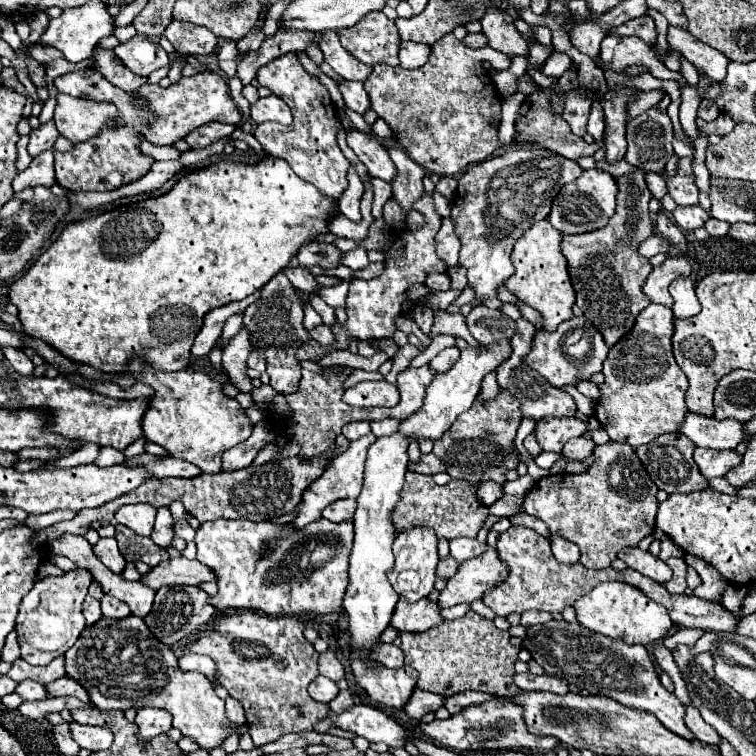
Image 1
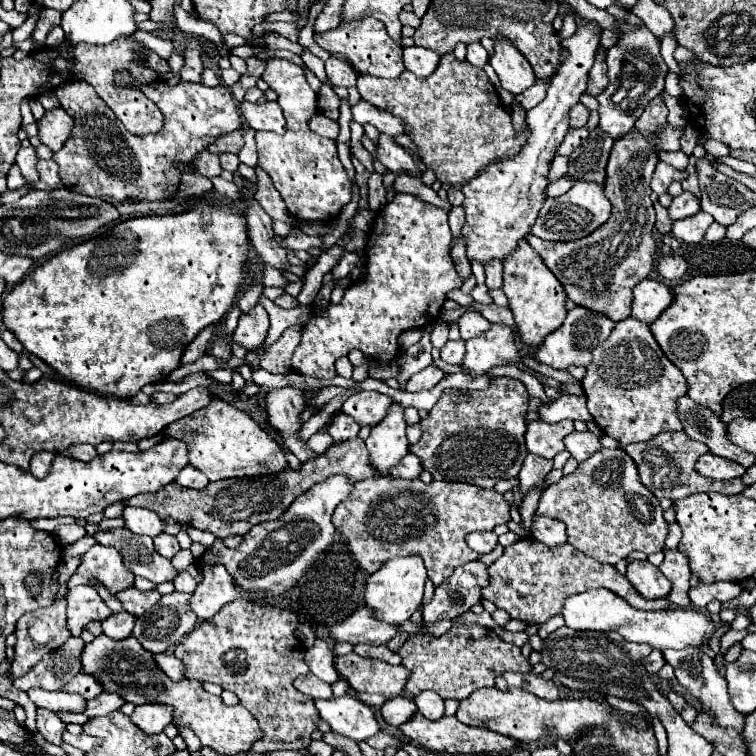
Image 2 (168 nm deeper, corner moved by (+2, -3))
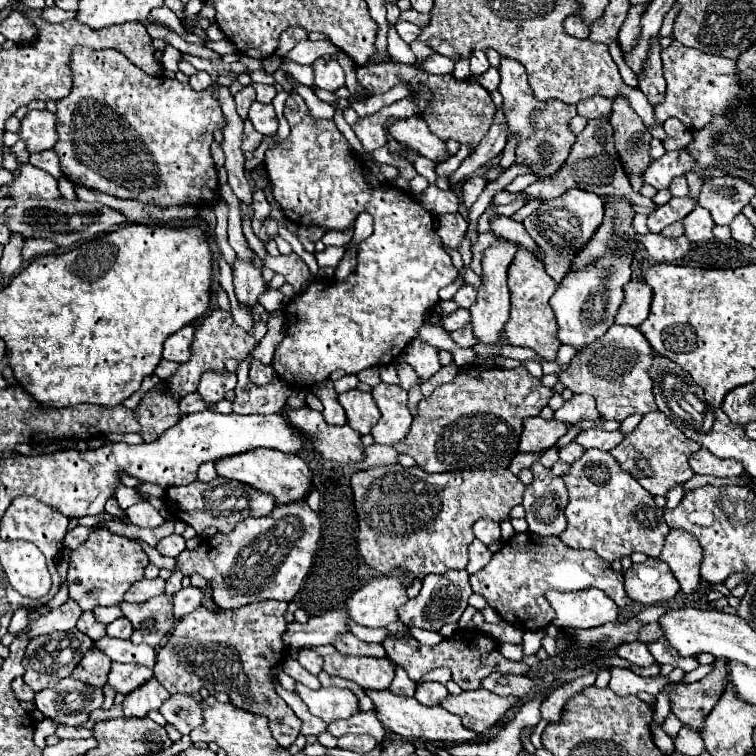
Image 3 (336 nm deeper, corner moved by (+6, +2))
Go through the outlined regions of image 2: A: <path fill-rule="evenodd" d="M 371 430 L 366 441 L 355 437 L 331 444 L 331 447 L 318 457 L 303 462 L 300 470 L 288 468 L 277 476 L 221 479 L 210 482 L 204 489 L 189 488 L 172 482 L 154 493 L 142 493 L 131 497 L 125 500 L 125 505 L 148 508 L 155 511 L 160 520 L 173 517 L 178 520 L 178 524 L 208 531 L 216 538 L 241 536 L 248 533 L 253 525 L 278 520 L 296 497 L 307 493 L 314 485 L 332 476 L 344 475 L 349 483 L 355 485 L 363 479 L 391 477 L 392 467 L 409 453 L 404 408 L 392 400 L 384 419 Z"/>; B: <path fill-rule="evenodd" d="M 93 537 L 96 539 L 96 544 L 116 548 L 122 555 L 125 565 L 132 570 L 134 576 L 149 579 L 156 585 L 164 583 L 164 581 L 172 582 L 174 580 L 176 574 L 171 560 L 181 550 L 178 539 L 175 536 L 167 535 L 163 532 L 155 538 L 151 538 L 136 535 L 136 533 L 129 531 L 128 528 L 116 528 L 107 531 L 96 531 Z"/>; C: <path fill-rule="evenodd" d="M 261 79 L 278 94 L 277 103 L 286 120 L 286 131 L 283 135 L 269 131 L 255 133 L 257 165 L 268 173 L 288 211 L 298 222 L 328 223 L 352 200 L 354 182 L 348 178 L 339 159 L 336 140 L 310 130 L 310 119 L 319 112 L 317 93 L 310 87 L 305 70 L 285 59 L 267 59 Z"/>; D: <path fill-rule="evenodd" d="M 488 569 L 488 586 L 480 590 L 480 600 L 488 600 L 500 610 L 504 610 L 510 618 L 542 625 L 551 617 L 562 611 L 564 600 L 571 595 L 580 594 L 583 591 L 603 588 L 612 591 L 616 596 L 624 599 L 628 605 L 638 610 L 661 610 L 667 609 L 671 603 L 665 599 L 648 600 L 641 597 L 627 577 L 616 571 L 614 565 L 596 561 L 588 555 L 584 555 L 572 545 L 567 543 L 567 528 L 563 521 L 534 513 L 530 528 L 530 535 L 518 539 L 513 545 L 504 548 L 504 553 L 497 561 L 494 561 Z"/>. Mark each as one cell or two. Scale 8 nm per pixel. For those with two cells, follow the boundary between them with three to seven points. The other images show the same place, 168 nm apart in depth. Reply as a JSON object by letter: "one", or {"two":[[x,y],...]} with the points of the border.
{"A":{"two":[[365,441],[364,444],[369,461],[380,475]]},"B":{"two":[[153,538],[153,547],[162,556],[170,560]]},"C":"one","D":{"two":[[530,534],[533,538],[550,546],[563,542],[566,543]]}}

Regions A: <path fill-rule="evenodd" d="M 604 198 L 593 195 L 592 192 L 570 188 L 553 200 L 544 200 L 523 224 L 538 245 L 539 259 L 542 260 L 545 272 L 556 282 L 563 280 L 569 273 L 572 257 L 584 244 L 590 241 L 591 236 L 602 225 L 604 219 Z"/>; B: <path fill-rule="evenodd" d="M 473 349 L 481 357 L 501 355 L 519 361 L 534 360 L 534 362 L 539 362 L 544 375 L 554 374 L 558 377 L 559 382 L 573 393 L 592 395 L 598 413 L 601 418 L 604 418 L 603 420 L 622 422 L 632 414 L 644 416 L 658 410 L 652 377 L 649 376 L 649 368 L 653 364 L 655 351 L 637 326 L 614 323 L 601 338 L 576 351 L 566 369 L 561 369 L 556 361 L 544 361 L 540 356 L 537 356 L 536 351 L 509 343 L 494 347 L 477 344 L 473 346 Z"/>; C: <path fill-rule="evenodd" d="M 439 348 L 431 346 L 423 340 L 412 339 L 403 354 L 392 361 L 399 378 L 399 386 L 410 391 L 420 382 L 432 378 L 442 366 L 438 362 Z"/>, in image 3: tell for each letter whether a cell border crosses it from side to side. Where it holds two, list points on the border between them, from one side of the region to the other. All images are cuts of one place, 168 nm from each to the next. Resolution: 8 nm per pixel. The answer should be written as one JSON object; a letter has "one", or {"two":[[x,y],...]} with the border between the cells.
{"A":"one","B":"one","C":{"two":[[402,355],[411,368],[420,381]]}}

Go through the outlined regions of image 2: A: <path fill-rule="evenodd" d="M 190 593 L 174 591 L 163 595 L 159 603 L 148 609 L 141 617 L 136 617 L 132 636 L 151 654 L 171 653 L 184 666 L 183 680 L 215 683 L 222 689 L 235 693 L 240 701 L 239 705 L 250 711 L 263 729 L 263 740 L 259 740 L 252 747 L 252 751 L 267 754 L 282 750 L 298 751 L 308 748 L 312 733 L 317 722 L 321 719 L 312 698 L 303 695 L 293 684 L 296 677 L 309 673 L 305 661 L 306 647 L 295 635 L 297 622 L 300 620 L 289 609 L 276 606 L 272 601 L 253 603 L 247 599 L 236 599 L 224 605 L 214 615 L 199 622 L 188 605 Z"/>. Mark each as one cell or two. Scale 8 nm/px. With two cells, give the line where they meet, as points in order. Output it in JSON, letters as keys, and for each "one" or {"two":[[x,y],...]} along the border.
{"A":{"two":[[199,622],[185,635],[171,650]]}}

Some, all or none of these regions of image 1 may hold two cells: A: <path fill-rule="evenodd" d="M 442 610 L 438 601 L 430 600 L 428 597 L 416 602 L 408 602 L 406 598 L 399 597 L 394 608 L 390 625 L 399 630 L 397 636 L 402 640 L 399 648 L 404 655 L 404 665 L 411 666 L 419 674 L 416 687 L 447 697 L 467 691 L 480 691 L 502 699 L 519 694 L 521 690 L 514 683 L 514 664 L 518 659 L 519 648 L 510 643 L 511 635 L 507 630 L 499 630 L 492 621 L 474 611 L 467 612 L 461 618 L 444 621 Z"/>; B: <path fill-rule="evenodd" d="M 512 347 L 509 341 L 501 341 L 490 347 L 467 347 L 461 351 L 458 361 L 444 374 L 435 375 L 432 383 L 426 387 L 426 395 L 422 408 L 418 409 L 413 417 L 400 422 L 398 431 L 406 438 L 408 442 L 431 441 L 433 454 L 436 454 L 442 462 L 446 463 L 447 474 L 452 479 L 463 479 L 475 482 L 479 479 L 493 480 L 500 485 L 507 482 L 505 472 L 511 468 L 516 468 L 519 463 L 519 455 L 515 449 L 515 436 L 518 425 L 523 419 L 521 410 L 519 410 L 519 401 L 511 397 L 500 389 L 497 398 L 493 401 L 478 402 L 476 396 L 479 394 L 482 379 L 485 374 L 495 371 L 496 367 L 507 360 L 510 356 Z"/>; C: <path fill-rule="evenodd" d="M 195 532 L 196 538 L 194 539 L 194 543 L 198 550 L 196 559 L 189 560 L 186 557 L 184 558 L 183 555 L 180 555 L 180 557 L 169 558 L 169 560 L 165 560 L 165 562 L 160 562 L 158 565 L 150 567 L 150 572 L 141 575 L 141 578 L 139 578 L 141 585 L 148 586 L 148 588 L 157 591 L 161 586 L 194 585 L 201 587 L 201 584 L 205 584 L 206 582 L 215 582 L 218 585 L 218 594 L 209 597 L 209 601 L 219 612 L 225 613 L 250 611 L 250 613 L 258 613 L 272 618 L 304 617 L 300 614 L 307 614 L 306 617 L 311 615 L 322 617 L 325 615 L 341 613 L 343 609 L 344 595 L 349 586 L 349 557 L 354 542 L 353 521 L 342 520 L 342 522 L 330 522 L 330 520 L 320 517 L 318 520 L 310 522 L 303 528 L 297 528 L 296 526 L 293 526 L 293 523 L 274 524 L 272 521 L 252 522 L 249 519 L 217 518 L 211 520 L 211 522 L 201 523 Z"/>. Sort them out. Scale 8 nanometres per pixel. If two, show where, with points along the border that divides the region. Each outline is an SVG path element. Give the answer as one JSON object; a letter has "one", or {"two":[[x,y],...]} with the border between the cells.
{"A":{"two":[[443,620],[440,624],[424,631],[399,631]]},"B":{"two":[[475,400],[440,437],[432,442]]},"C":{"two":[[194,559],[205,563],[216,572],[217,583]]}}

